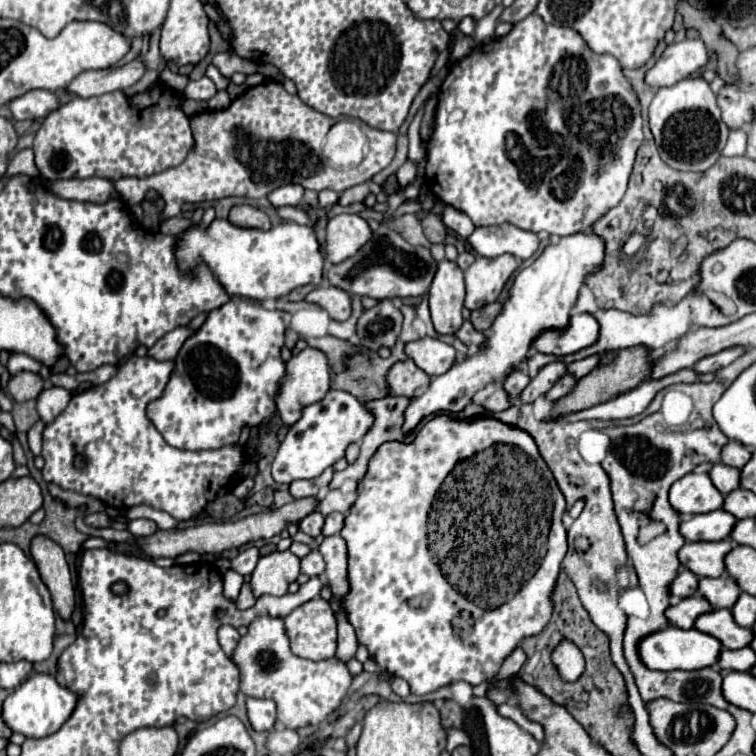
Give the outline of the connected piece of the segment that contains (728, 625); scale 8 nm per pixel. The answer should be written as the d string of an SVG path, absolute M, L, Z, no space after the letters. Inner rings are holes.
M710 610L696 618L696 630L714 636L724 648L744 648L750 644L750 630L734 624L730 610Z

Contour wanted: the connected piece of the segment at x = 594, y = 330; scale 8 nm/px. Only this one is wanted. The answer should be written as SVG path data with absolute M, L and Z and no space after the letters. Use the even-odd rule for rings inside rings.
M574 314L566 328L548 328L534 338L532 348L544 354L564 356L578 352L598 338L598 322L590 314Z

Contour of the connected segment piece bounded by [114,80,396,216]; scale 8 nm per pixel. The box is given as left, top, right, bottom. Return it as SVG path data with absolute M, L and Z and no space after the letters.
M274 80L262 82L258 86L248 88L242 96L238 96L224 110L206 110L206 112L194 114L190 118L194 146L180 166L164 170L164 172L148 176L148 178L124 176L124 178L114 180L114 188L122 196L122 202L130 204L130 206L140 204L148 190L156 190L166 200L166 206L164 206L166 216L180 214L180 208L184 202L210 202L210 200L220 200L226 196L262 198L262 196L268 196L274 188L280 188L284 184L300 184L308 190L330 188L340 194L350 186L372 180L374 174L378 174L382 168L386 168L390 164L390 160L394 158L394 150L396 150L396 136L392 132L384 132L384 130L362 124L366 136L370 140L370 152L358 166L354 166L350 170L342 170L342 168L334 168L322 156L322 140L336 122L338 122L336 118L316 112L314 108L306 106L298 96L288 94L280 82L274 82Z

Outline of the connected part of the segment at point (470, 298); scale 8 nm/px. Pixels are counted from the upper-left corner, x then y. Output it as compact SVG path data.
M502 254L496 258L476 258L476 262L464 272L466 280L464 306L468 310L478 310L494 302L516 268L518 268L516 258L510 254Z

